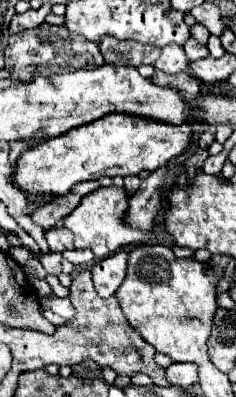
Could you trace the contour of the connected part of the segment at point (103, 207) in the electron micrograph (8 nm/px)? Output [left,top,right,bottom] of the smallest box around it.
[63,186,153,260]

